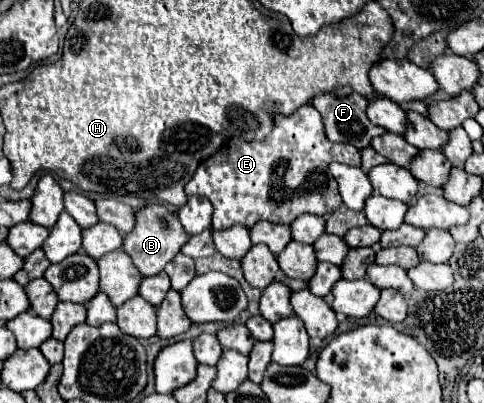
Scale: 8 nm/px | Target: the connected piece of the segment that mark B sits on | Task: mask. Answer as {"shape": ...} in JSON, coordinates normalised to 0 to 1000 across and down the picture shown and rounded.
{"shape":[[[304,506],[279,526],[279,566],[258,581],[254,591],[254,620],[271,635],[279,665],[295,685],[320,685],[341,665],[345,650],[353,650],[374,610],[386,600],[390,581],[370,556],[370,541],[337,506]]]}

